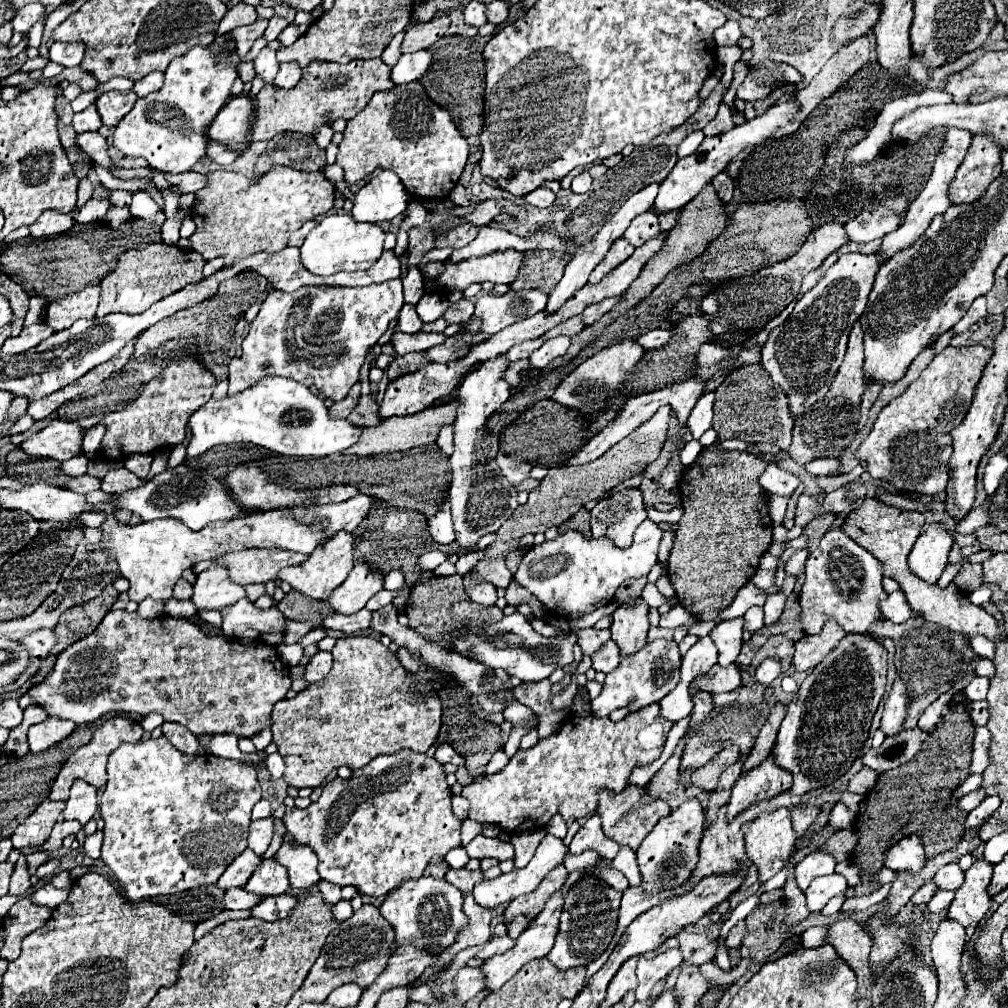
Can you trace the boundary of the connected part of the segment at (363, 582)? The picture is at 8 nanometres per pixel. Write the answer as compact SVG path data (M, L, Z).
M365 563L353 567L347 579L329 593L325 603L341 615L353 615L365 607L365 603L383 589L383 575Z

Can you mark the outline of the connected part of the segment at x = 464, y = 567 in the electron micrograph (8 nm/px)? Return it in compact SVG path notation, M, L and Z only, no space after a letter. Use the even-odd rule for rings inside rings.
M469 551L469 553L465 553L465 555L461 555L459 557L459 561L455 563L455 567L457 567L457 575L467 575L469 571L471 571L471 567L479 561L483 557L483 551Z

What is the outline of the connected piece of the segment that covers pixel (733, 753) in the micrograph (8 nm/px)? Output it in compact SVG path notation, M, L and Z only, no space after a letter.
M735 745L719 751L705 767L699 767L695 773L691 773L691 783L699 789L713 791L713 787L717 787L717 779L719 779L721 771L725 767L729 767L737 757L739 757L739 747L735 747Z

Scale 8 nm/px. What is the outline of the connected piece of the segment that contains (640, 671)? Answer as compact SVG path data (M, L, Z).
M655 639L645 643L645 647L641 647L641 651L637 651L635 655L621 657L621 663L617 665L617 669L607 673L601 695L591 701L593 715L607 717L611 711L621 707L629 711L639 711L651 703L659 703L677 685L679 665L681 665L681 653L675 641Z

